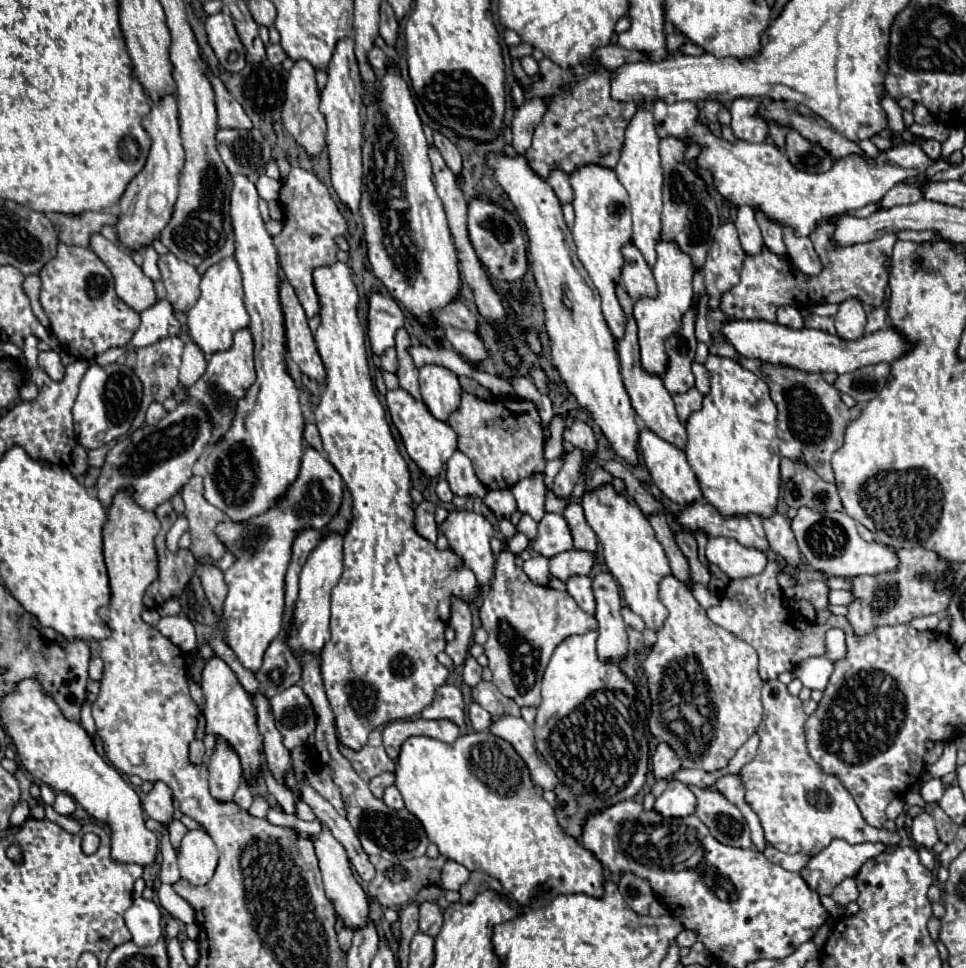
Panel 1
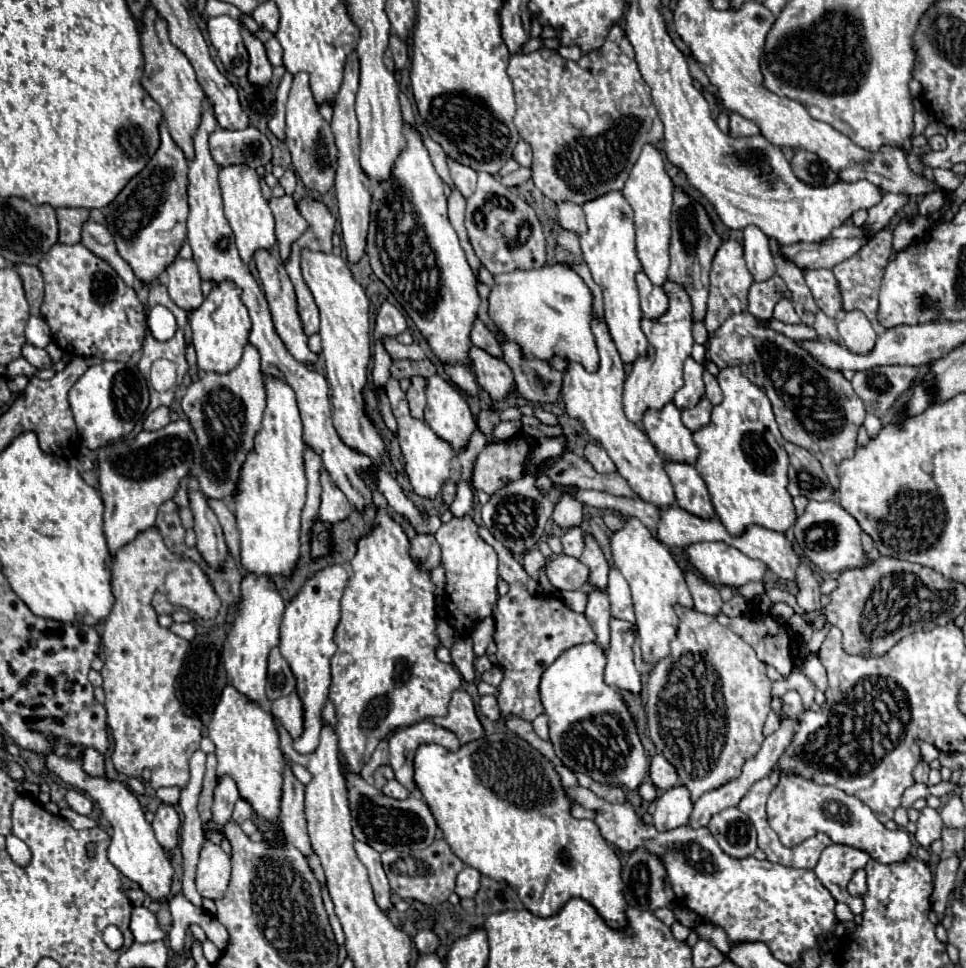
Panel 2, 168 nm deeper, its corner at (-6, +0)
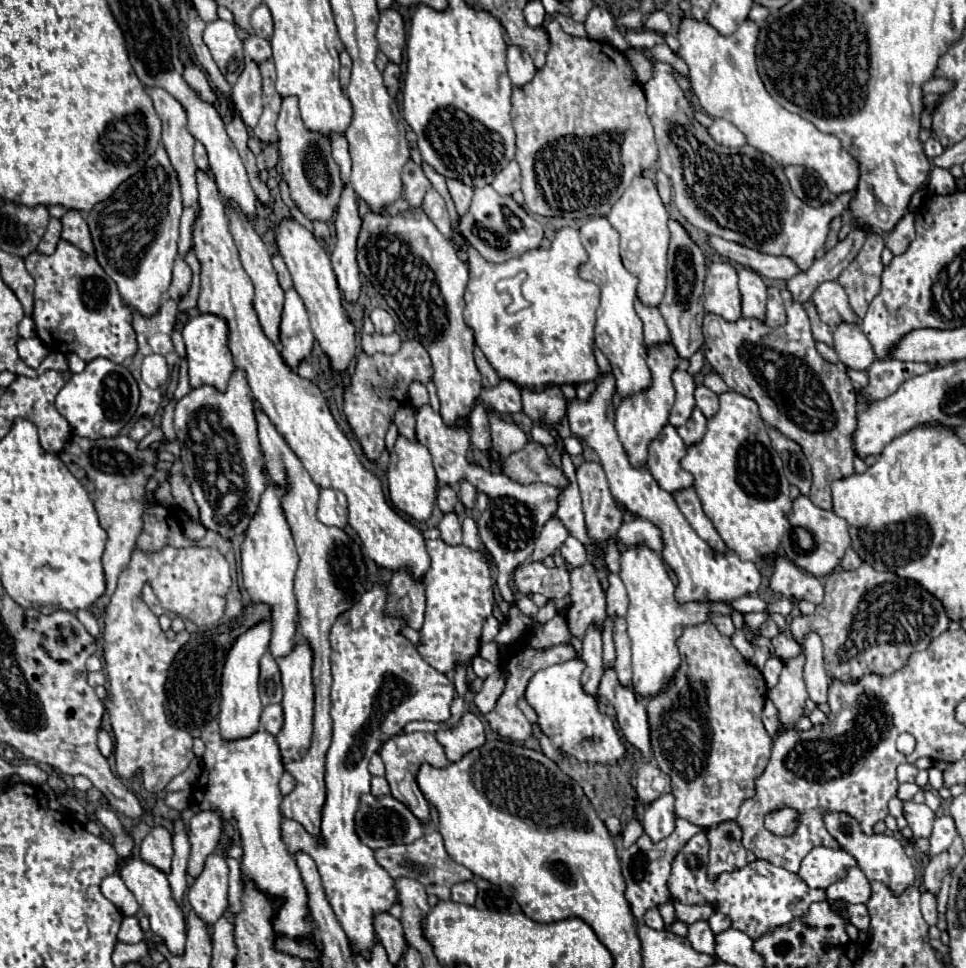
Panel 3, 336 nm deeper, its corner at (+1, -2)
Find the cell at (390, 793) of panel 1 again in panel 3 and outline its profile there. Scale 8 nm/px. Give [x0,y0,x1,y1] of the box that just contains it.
[371,777,389,797]

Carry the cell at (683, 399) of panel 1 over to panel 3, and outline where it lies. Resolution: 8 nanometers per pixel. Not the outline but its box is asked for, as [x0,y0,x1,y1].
[677,407,707,445]

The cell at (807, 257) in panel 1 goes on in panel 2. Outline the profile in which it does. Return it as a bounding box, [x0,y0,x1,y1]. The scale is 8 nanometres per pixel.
[804,269,842,317]

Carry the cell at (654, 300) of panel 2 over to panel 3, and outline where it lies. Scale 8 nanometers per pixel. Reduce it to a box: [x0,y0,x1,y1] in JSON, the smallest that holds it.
[635,299,669,345]

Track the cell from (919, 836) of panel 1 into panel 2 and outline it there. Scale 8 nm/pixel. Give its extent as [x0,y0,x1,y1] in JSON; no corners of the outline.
[916,807,942,849]

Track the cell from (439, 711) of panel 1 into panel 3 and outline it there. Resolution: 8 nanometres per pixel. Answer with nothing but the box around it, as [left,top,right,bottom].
[435,711,485,761]

